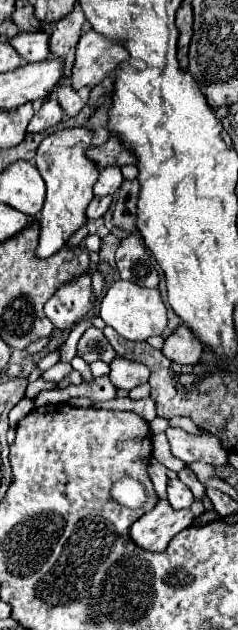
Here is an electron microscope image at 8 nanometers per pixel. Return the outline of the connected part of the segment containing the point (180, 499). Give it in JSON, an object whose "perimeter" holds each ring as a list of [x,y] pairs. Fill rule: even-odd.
{"perimeter":[[[170,479],[168,481],[168,501],[172,509],[190,509],[190,505],[194,503],[194,495],[180,479]]]}

